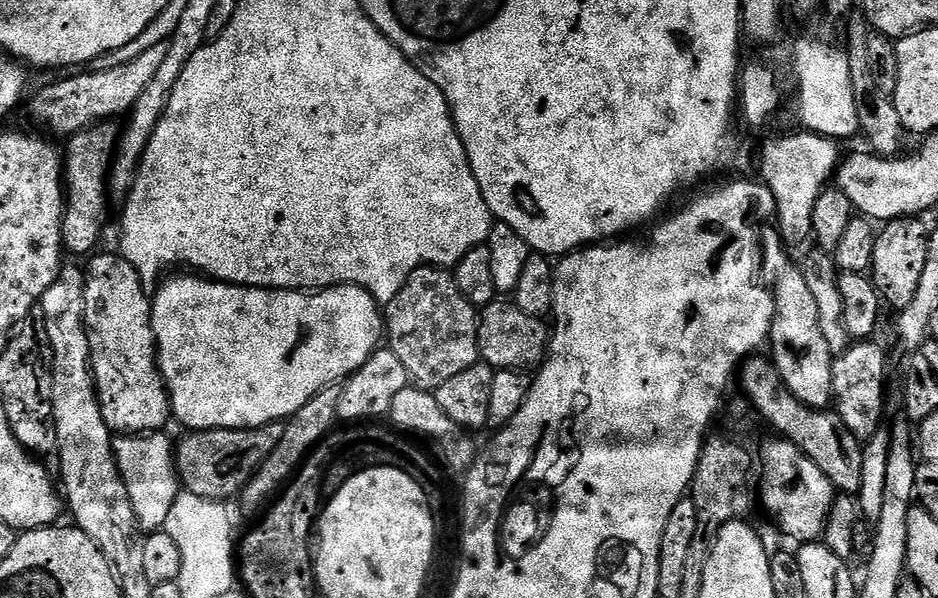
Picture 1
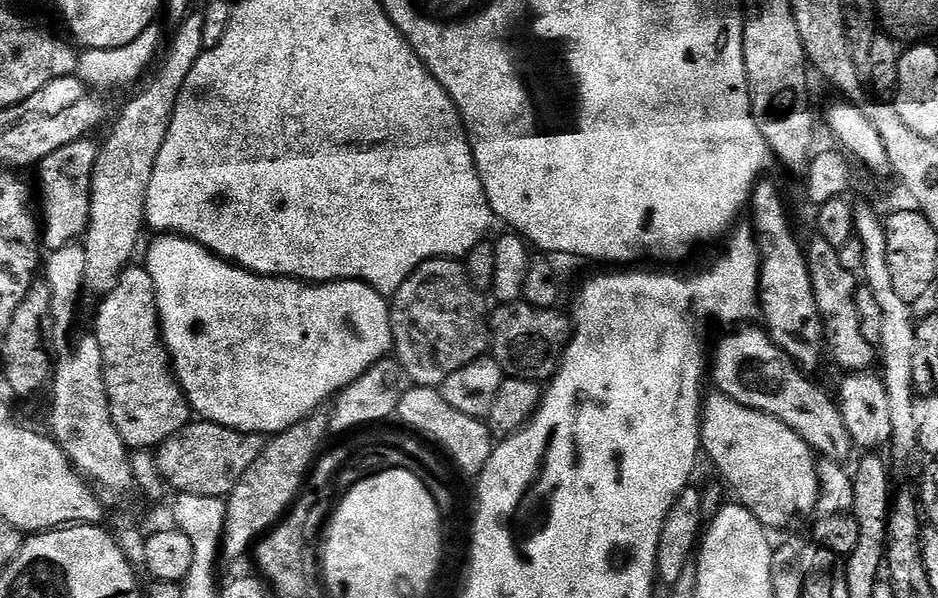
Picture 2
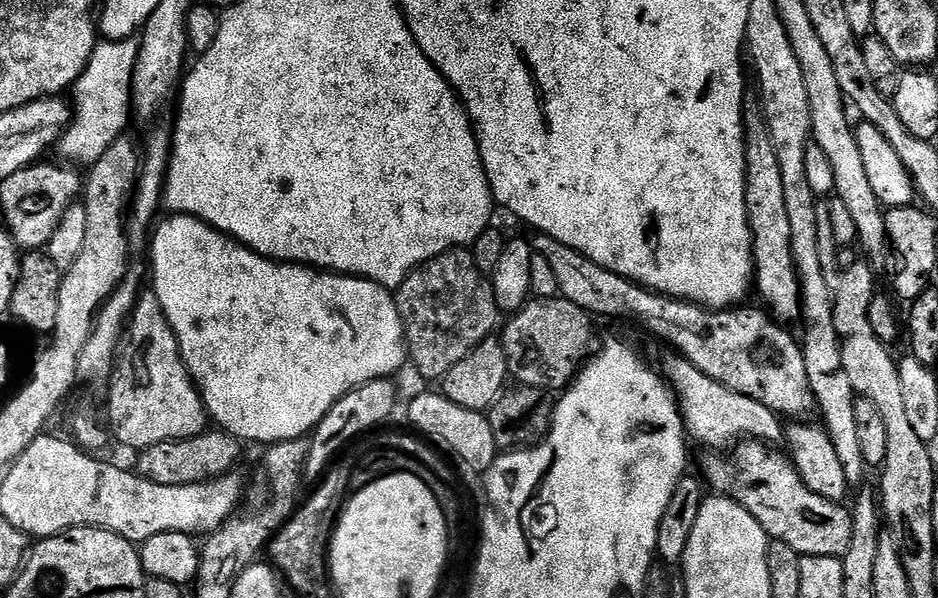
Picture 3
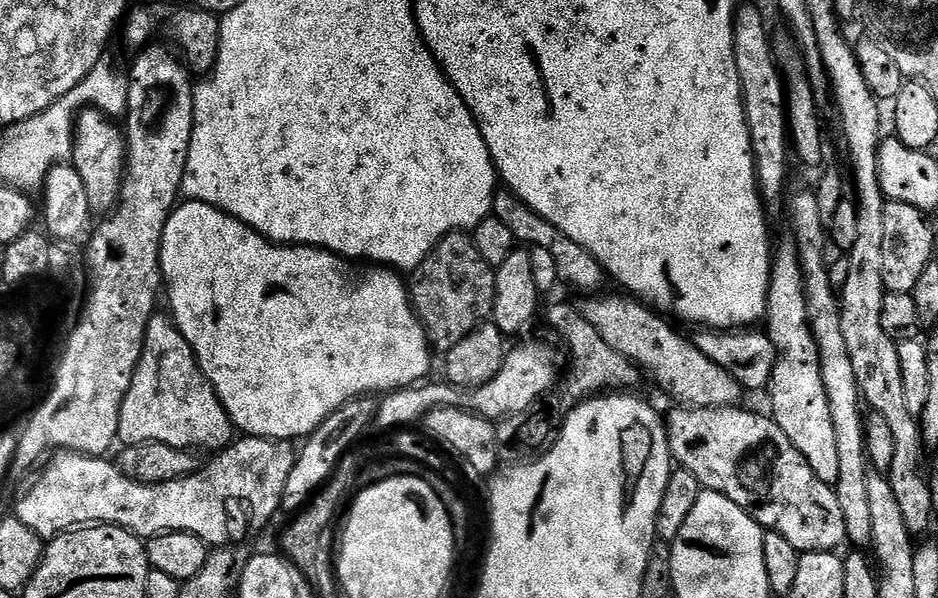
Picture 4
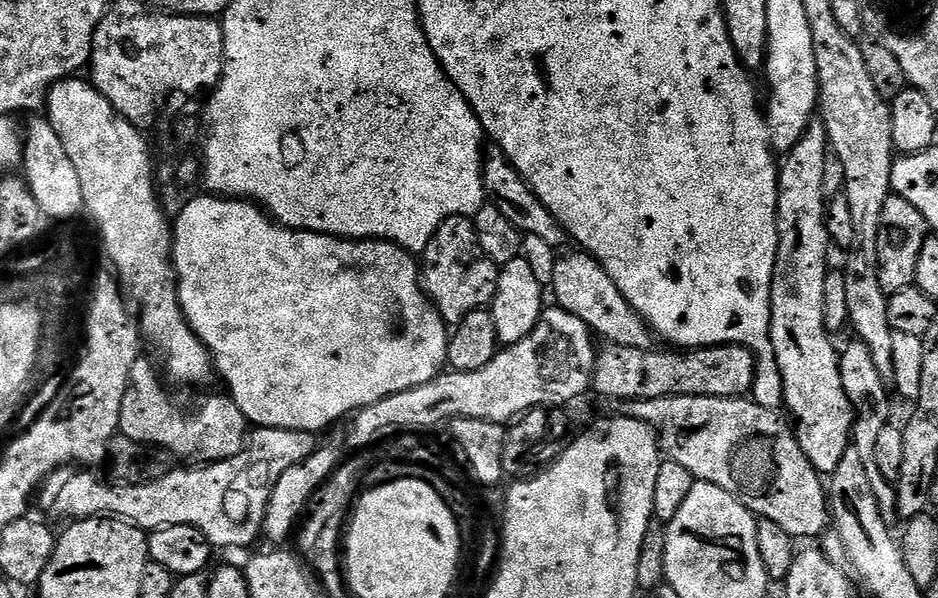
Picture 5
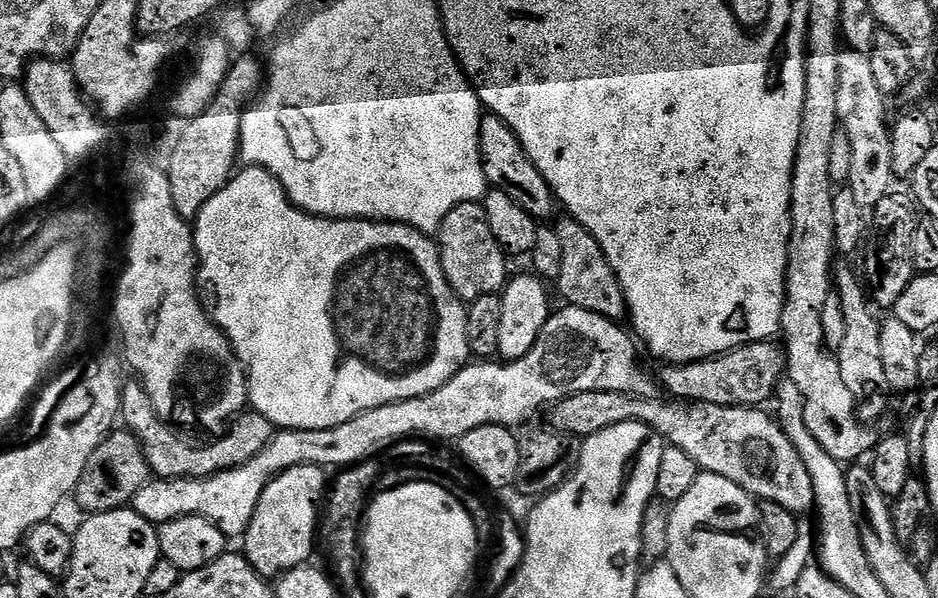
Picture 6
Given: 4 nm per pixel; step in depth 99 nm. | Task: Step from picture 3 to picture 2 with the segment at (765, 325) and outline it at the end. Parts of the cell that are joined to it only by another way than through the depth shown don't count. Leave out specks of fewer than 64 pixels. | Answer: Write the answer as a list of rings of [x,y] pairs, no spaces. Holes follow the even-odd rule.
[[[740,326],[732,332],[729,336],[724,336],[720,340],[720,345],[716,348],[716,357],[713,355],[710,360],[710,380],[712,380],[716,385],[714,385],[715,391],[721,392],[723,396],[729,396],[734,402],[738,402],[742,406],[747,408],[753,408],[759,412],[765,412],[770,414],[774,418],[778,418],[778,422],[786,422],[786,426],[790,426],[790,430],[794,430],[794,434],[798,434],[798,438],[802,438],[809,446],[812,447],[813,453],[819,454],[824,458],[835,458],[841,462],[847,461],[847,456],[854,452],[854,445],[851,438],[848,437],[848,431],[846,430],[846,422],[842,422],[842,414],[840,413],[839,403],[824,388],[819,388],[818,385],[812,381],[813,377],[809,373],[805,372],[803,368],[799,366],[788,357],[785,352],[782,351],[775,342],[772,341],[771,336],[768,335],[767,331],[763,327],[752,328],[753,326]]]

